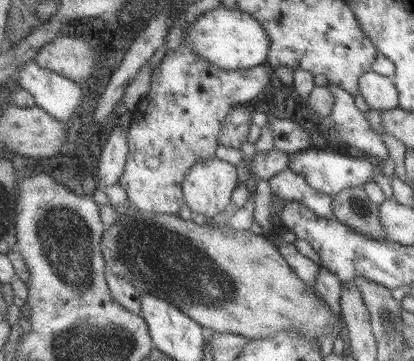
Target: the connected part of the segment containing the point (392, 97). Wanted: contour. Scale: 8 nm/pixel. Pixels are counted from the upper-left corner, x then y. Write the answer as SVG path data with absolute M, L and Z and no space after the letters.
M372 70L358 78L358 92L371 110L386 111L398 106L398 92L391 80Z

